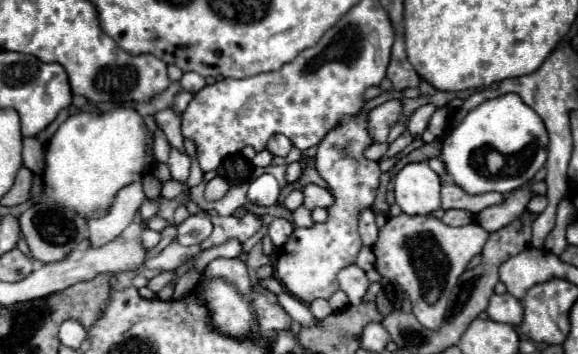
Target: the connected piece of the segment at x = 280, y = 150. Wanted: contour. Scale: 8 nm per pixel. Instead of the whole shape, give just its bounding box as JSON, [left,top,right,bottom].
[266,135,292,157]

